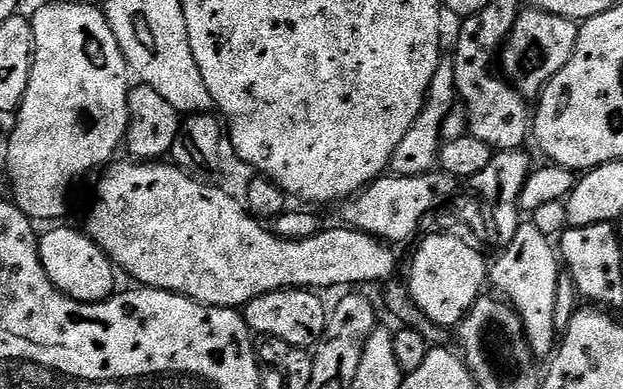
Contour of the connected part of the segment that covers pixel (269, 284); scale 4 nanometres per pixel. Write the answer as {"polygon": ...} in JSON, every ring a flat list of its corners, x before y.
{"polygon":[[114,161,104,168,100,172,101,180,97,183,97,200,93,203,93,208,89,211,89,227,87,226,87,234,90,239,94,239,98,245,100,245,104,250,105,254,109,256,109,260,113,262,114,268,126,271,131,278,134,279,134,284,140,285,145,289,152,289,155,291,173,291,176,295,185,295,189,299,194,299,197,303,205,303,208,307,231,307,234,309,244,308,246,303,249,303,255,297,263,297,267,293,272,291,288,291,290,289,322,289,321,287,345,287,341,289,353,289,356,283,374,283,374,285,380,285,392,278,394,278,395,272,393,271,397,267,397,259,393,256,394,248,390,246,388,242,384,242,373,235,366,235,362,231,354,230,348,225,340,225,341,227,333,227,328,231,328,229,322,229,317,232,316,235,307,237,306,239,282,239,280,236,273,234,272,230,264,222,258,221,240,202,237,203,228,195,225,191,220,191,217,187,212,187,214,184,209,181,202,181,200,179,195,179,193,176,189,175,186,171,181,170,180,167,174,165,169,161,128,161,129,163,120,163,120,161]]}

